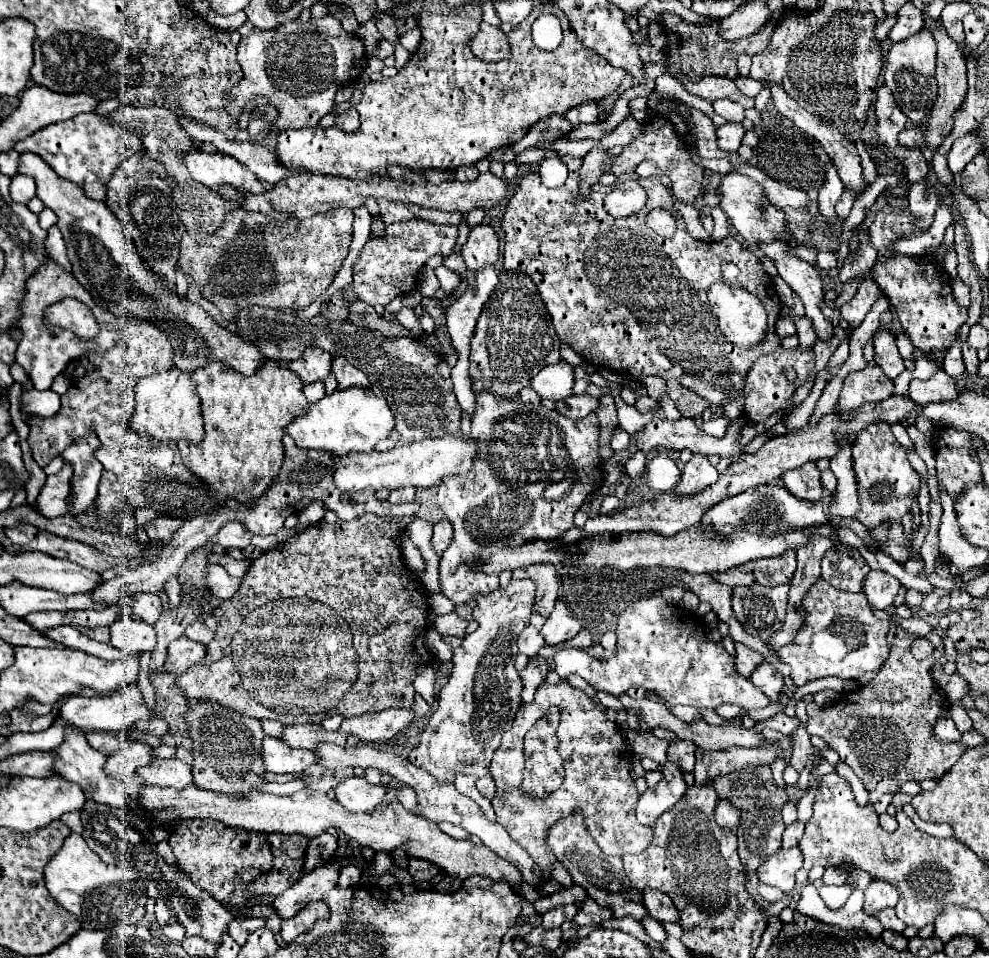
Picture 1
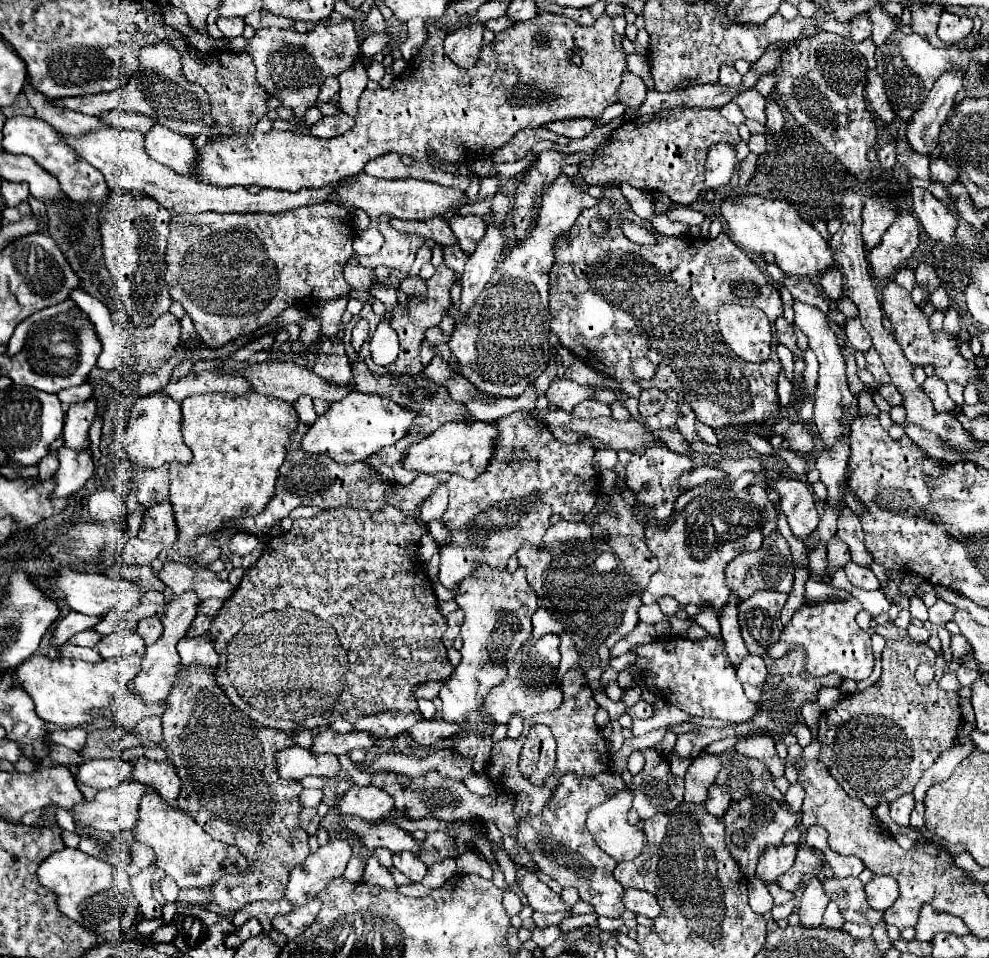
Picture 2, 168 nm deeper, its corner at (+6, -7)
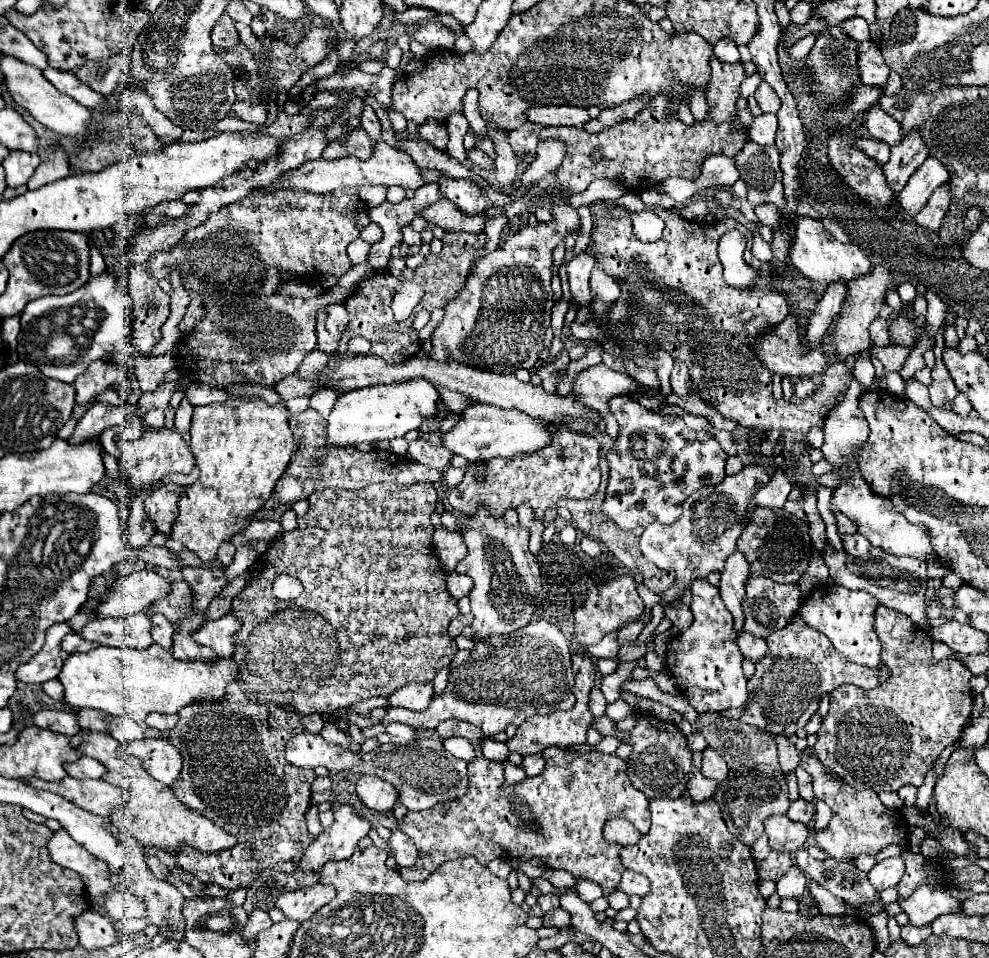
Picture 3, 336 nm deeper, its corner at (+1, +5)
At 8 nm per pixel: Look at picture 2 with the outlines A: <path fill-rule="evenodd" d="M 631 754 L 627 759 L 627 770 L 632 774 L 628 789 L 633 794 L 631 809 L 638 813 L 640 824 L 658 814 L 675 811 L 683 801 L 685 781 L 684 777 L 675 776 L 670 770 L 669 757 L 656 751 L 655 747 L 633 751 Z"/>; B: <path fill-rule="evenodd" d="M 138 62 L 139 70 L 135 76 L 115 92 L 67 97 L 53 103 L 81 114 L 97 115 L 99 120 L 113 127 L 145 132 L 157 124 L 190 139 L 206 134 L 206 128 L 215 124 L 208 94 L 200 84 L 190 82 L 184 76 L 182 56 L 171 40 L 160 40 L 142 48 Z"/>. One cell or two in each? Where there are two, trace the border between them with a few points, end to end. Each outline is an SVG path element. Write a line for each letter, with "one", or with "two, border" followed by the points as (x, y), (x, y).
A: two, border (641, 751), (644, 759), (643, 765), (637, 773), (632, 775)
B: two, border (96, 114), (112, 109), (127, 110), (143, 114), (156, 123)

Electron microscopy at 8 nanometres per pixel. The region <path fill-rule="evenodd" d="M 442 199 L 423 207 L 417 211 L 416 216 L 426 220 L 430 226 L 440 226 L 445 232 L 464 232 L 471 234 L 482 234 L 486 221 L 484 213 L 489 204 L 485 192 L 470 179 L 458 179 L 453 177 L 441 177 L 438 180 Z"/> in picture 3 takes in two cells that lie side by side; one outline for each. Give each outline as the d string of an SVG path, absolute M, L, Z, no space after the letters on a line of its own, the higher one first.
M444 176L438 180L438 184L441 195L451 201L460 212L464 212L465 216L484 215L490 205L485 192L470 179Z
M445 197L430 206L417 211L417 215L426 220L430 226L440 226L445 232L464 232L482 234L486 221L484 215L465 216L451 201Z

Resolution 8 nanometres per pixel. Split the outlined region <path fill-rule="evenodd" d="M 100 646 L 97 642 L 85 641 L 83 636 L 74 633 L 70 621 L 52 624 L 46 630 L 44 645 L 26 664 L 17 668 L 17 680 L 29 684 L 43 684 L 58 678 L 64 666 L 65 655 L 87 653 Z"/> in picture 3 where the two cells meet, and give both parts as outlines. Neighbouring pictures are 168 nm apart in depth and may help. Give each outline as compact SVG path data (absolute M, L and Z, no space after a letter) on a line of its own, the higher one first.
M70 621L52 624L46 630L43 647L33 656L33 659L17 668L17 680L31 685L40 685L58 678L65 661L61 641L69 633L74 633Z
M69 633L61 641L61 647L65 655L72 653L87 653L100 646L97 642L85 641L83 636L77 633Z

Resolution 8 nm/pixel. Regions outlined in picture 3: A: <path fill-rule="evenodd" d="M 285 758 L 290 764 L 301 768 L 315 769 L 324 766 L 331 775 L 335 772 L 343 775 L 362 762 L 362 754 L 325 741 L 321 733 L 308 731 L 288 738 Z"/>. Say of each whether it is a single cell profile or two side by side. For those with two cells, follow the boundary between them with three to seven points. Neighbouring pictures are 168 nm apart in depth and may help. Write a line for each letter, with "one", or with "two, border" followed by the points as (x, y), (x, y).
A: one

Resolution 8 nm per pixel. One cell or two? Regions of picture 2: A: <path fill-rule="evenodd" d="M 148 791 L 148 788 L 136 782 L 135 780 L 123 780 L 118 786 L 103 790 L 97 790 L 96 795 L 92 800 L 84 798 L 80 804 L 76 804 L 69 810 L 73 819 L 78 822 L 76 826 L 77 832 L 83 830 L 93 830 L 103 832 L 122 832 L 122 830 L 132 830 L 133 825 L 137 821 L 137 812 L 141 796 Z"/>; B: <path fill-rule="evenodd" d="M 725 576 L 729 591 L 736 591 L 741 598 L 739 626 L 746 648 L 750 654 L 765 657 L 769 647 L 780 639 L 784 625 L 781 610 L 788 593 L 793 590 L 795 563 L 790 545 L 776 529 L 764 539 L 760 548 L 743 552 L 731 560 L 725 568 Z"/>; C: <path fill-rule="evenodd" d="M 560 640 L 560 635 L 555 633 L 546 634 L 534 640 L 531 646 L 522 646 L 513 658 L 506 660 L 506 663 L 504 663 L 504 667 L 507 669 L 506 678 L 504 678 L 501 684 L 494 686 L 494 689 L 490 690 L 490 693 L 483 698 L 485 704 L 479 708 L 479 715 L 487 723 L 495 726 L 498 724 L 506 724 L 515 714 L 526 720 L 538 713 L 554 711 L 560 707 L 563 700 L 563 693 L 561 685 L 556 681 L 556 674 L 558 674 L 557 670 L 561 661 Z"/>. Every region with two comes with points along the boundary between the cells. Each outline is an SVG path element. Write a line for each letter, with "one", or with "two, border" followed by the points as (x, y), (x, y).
A: one
B: two, border (786, 595), (775, 590), (758, 590), (741, 600)
C: one

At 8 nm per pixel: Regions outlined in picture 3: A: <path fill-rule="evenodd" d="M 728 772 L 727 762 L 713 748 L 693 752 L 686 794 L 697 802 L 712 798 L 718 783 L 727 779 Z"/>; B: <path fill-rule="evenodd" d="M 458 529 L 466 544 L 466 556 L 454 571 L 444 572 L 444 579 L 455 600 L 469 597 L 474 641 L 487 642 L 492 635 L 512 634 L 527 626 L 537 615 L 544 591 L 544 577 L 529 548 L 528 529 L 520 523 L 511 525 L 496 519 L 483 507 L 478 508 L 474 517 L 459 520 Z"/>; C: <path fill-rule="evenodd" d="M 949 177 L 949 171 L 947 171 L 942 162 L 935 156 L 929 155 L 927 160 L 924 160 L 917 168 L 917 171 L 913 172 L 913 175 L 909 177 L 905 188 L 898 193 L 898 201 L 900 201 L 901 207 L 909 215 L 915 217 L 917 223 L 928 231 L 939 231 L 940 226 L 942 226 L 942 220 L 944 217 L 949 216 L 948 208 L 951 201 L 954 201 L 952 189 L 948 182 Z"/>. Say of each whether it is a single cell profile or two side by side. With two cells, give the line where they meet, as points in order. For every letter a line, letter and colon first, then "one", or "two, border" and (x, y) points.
A: two, border (704, 751), (702, 753), (700, 771), (717, 783)
B: two, border (455, 571), (465, 573), (470, 577), (472, 586), (468, 595)
C: two, border (947, 181), (939, 185), (930, 194), (926, 203), (915, 216)

